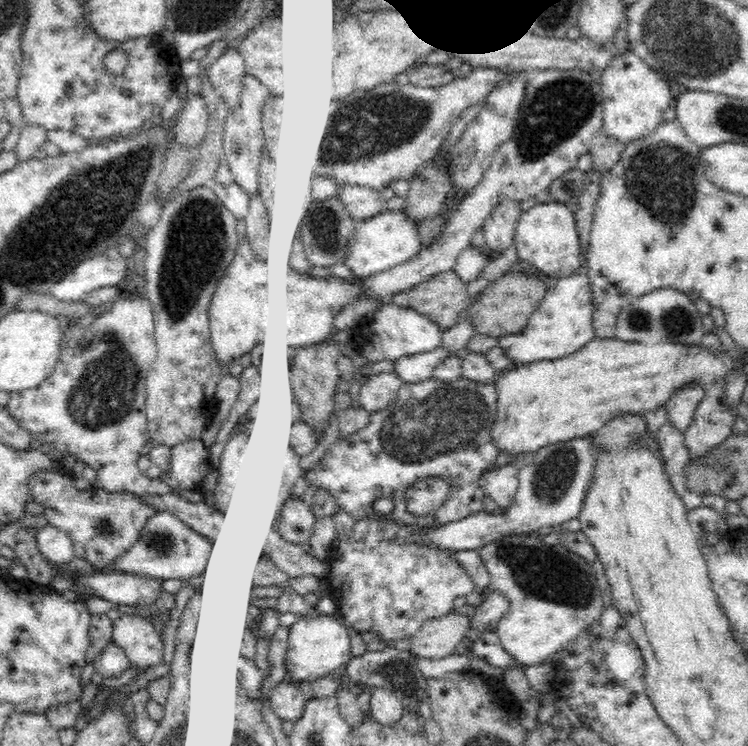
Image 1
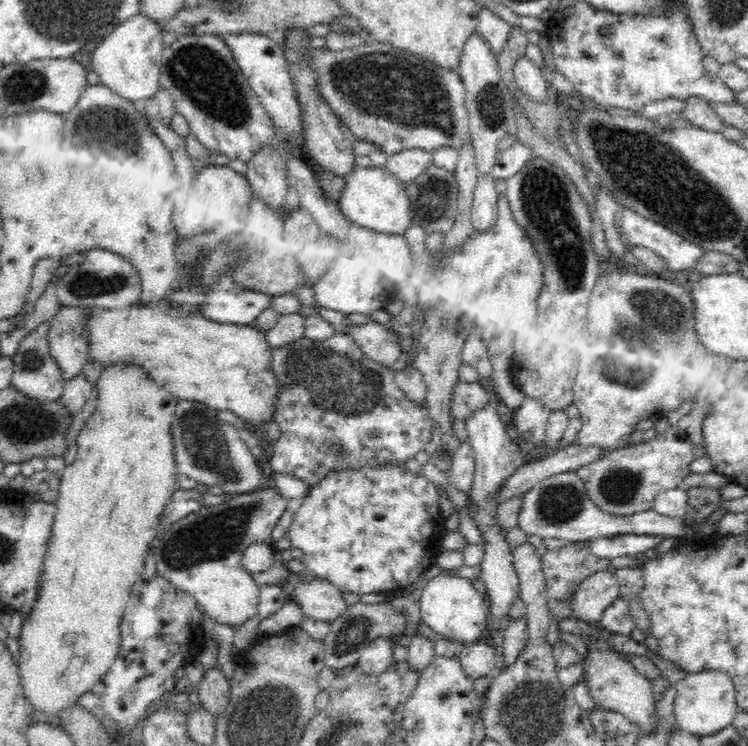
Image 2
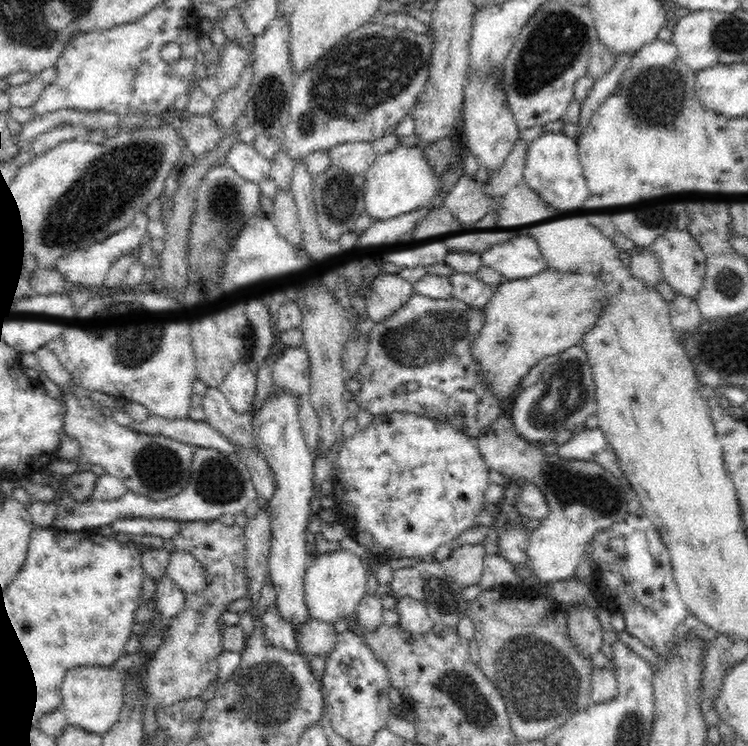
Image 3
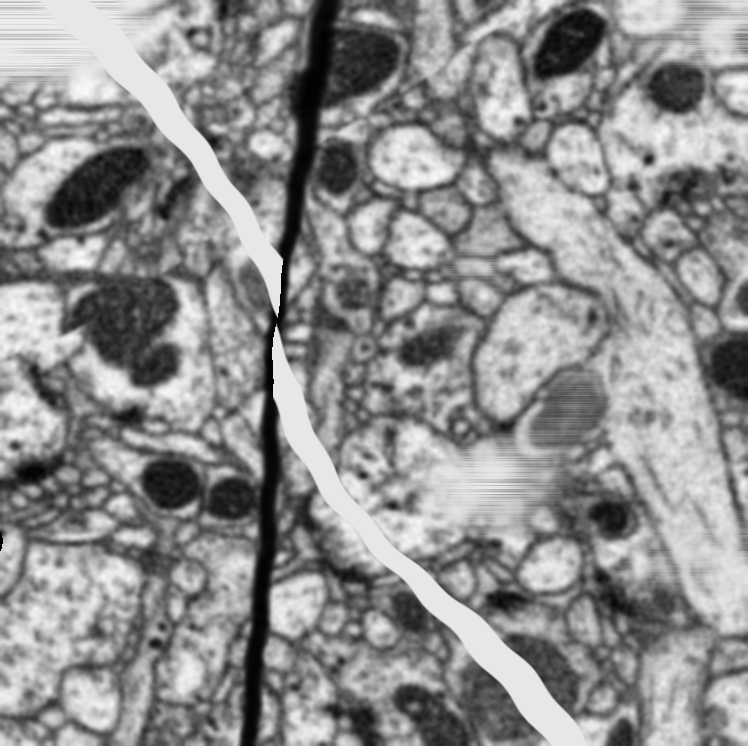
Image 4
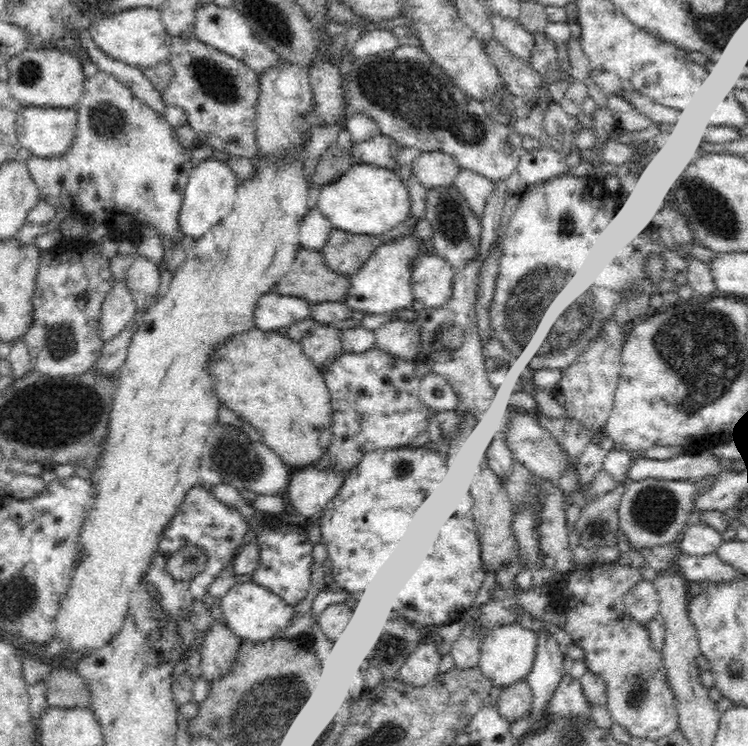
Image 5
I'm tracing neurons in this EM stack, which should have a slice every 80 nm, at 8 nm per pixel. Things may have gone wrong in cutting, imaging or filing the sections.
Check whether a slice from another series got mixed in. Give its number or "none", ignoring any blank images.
none

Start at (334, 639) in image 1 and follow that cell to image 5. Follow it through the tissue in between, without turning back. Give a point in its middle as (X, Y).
(506, 652)

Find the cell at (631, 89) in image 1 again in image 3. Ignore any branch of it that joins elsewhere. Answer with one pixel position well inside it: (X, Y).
(625, 17)

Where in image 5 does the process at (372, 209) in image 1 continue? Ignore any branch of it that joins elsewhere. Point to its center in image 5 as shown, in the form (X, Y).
(436, 169)

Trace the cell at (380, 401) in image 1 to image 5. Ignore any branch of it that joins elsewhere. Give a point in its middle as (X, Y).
(400, 339)

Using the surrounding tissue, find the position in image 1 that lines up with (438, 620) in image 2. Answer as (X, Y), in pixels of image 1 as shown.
(326, 664)

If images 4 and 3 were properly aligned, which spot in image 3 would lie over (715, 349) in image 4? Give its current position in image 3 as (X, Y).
(691, 328)

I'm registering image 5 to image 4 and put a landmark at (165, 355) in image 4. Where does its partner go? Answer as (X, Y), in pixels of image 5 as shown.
(662, 386)

